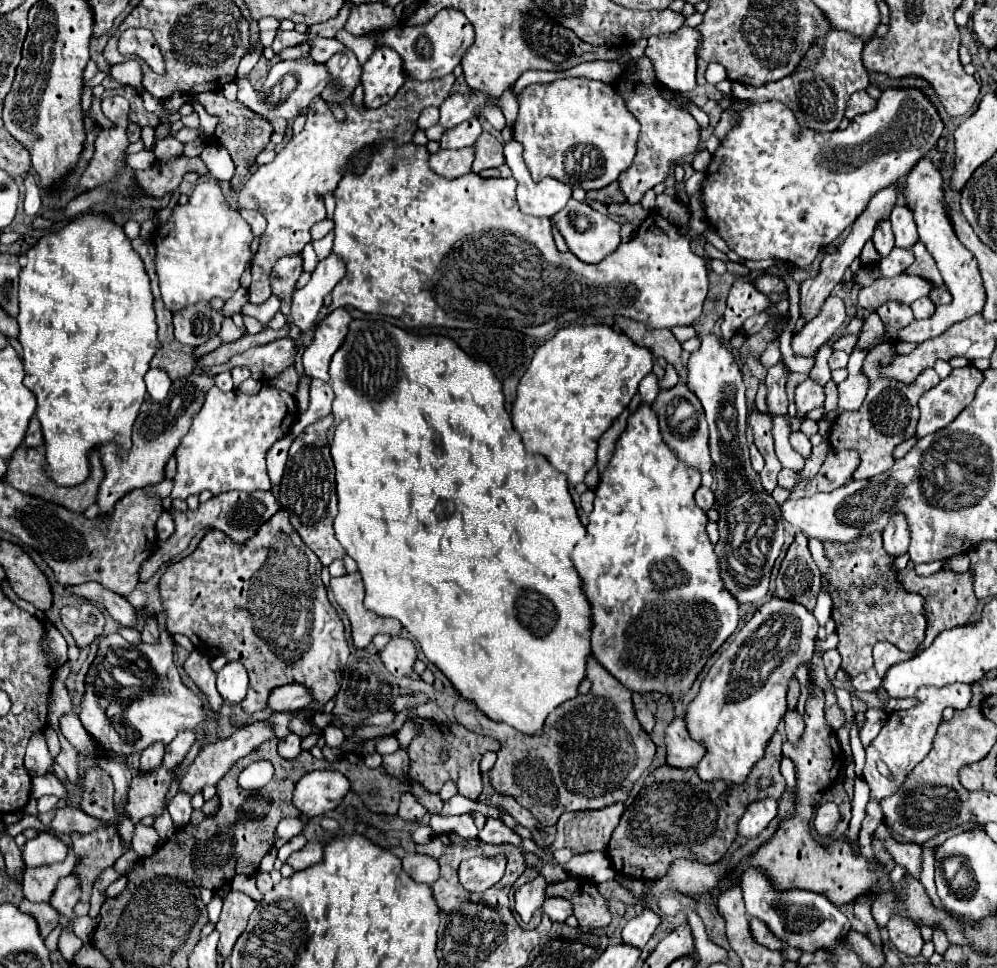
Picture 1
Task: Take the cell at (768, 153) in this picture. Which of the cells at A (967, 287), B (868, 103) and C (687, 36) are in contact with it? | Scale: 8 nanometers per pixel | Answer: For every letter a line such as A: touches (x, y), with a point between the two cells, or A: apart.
A: touches (914, 165)
B: touches (865, 112)
C: apart

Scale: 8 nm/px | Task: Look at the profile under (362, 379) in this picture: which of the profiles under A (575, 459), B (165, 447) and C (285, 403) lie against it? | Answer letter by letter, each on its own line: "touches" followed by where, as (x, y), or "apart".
A: touches (536, 453)
B: apart
C: apart

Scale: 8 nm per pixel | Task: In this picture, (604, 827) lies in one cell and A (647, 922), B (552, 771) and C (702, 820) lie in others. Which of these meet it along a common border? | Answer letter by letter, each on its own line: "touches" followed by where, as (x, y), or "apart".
A: apart
B: touches (588, 809)
C: touches (614, 829)

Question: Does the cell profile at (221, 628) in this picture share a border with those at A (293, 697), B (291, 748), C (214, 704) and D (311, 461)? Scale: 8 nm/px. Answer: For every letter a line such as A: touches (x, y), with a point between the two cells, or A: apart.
A: touches (307, 692)
B: touches (296, 735)
C: touches (202, 653)
D: touches (300, 537)

